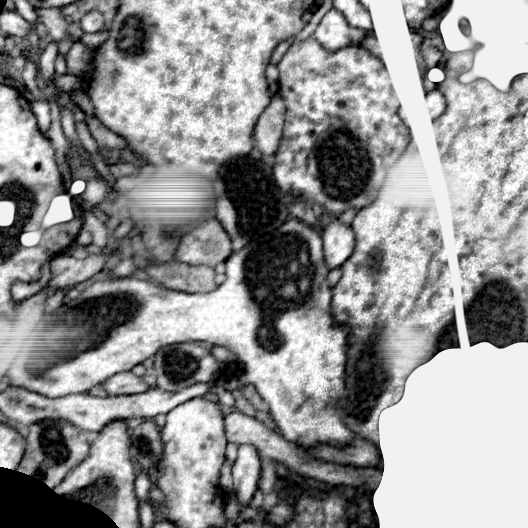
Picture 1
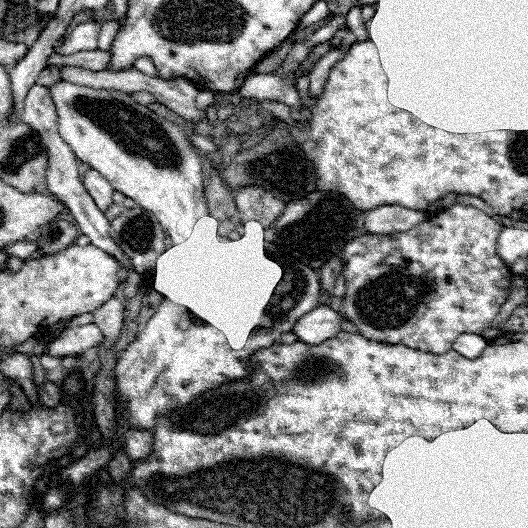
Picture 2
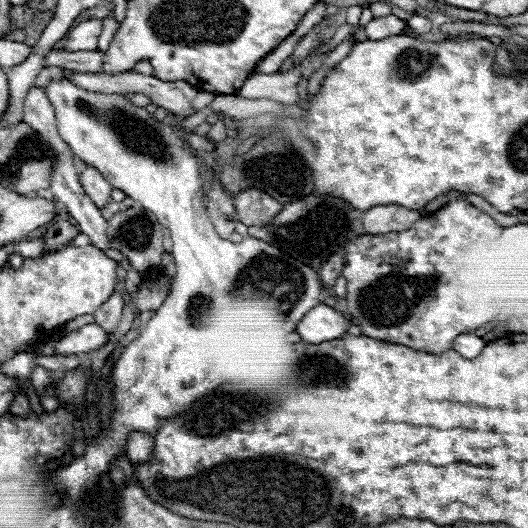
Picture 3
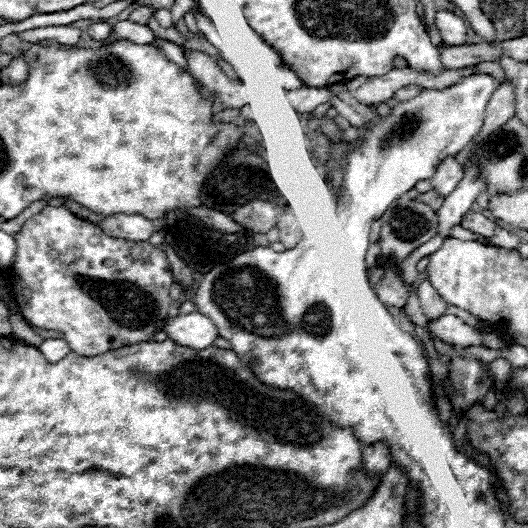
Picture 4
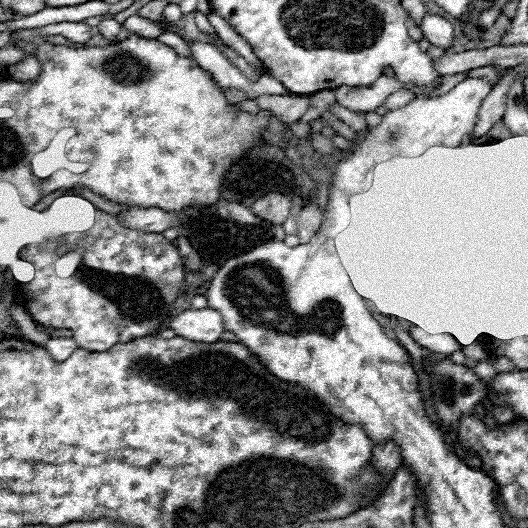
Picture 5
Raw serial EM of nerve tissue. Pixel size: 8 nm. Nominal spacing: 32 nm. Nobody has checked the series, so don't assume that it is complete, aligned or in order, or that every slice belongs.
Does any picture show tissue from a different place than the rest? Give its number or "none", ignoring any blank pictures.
none

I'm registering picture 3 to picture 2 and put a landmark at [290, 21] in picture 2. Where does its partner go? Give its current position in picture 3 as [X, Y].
[290, 21]

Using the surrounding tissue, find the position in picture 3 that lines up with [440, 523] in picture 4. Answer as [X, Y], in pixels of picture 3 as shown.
[79, 519]

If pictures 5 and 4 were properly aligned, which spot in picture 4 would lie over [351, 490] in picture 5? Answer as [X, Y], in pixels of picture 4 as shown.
[338, 497]

